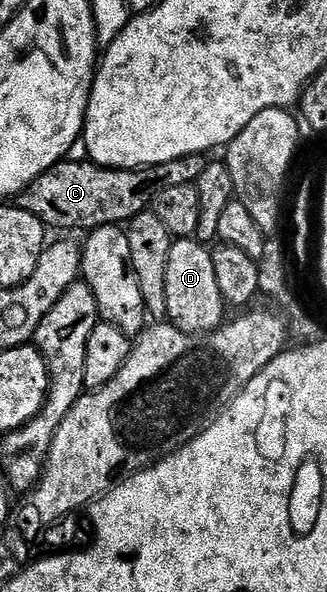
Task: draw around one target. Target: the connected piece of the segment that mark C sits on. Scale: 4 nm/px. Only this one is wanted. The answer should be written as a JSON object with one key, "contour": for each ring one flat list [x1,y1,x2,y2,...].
{"contour":[[203,155,174,158,174,162,149,164,146,168,104,168,91,162,65,159,46,170,22,193,22,206,52,228,101,228,104,224,123,225,145,210,162,190,195,184,206,163]]}

